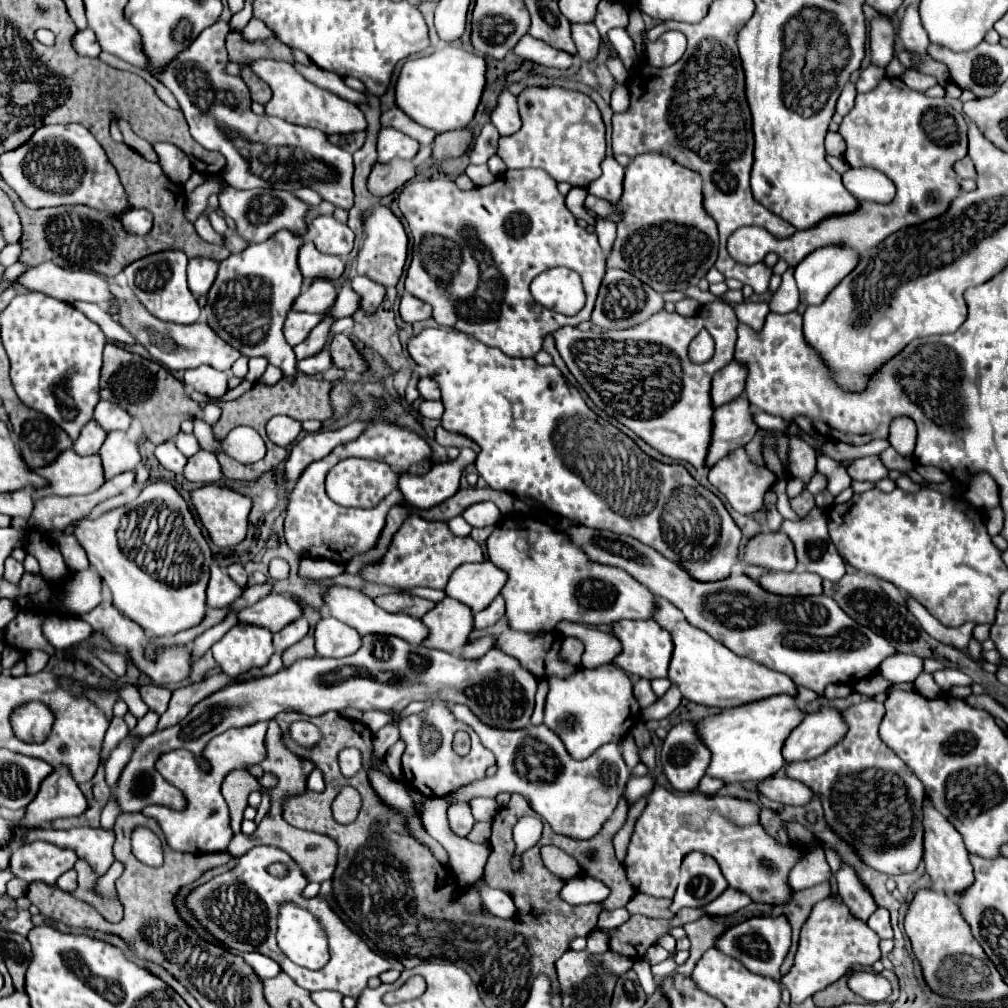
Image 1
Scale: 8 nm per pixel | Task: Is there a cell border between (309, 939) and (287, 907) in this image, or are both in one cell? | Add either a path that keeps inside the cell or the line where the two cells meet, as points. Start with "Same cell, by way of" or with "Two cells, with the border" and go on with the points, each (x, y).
Same cell, by way of (295, 926)

